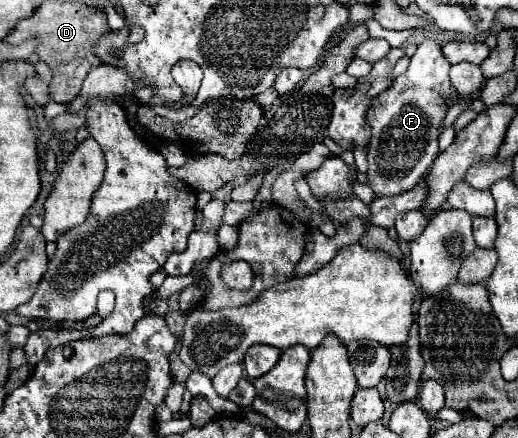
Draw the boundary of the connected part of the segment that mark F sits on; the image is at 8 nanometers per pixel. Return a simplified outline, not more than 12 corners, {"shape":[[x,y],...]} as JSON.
{"shape":[[427,37],[373,101],[367,175],[377,197],[415,187],[457,99]]}

